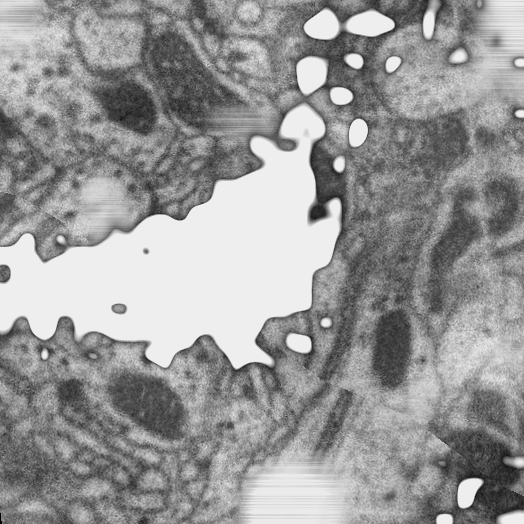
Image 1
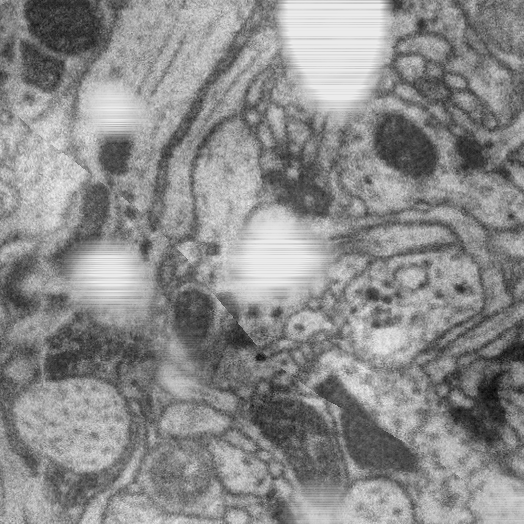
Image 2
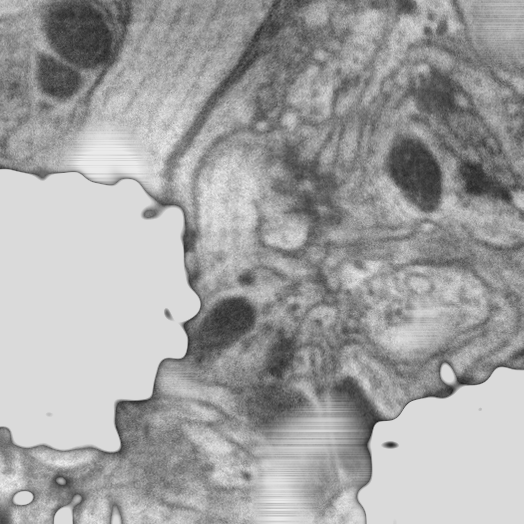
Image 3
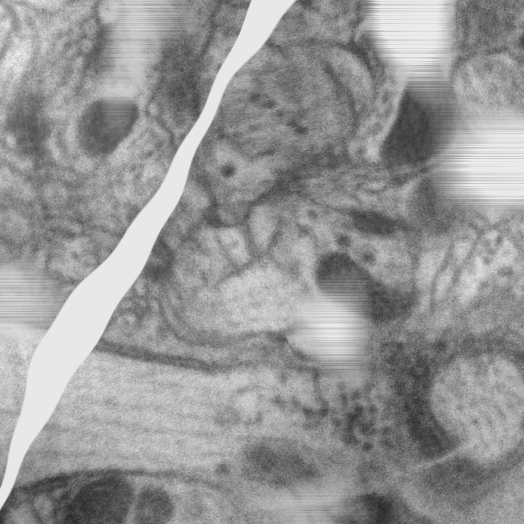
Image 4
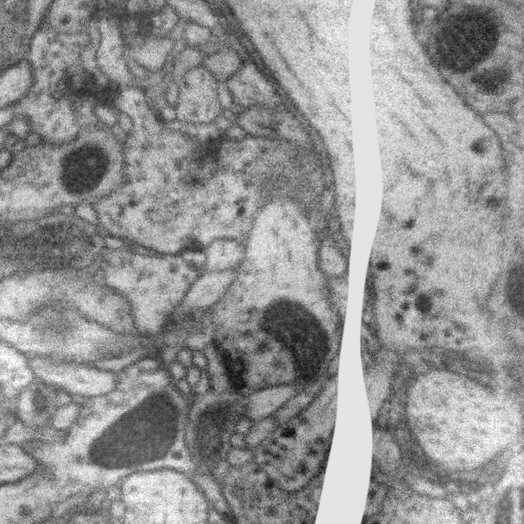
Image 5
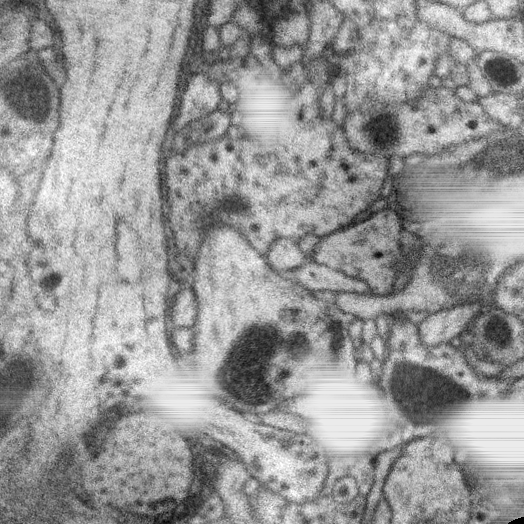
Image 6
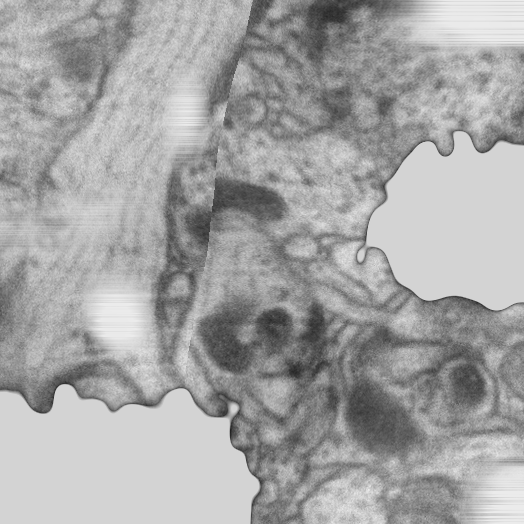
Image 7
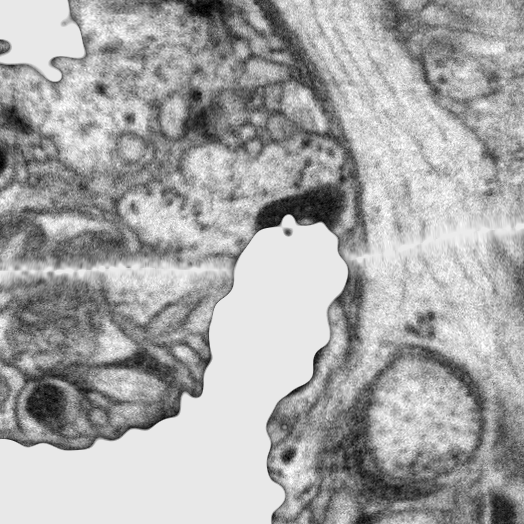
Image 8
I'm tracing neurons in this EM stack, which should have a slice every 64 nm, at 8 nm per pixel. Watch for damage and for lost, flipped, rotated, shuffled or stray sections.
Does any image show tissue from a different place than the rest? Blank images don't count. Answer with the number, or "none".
none

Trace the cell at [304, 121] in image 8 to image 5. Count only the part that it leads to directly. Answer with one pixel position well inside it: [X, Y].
[251, 87]

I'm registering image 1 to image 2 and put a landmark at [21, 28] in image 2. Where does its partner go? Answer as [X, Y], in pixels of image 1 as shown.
[514, 449]

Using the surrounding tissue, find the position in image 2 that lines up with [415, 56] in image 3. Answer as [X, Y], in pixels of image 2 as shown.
[405, 48]

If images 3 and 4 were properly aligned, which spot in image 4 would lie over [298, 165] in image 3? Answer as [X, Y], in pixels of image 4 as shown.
[163, 261]

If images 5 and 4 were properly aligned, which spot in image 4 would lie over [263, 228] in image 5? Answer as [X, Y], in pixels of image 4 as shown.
[241, 288]

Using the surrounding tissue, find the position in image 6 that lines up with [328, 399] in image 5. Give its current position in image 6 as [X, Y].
[234, 425]

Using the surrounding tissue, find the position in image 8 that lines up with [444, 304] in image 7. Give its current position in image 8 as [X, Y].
[65, 326]

